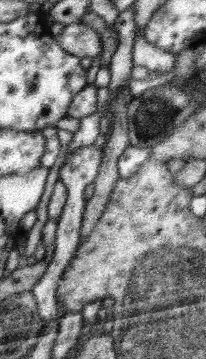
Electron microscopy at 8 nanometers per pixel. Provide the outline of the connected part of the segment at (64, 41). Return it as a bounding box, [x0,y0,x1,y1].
[57,23,104,59]

